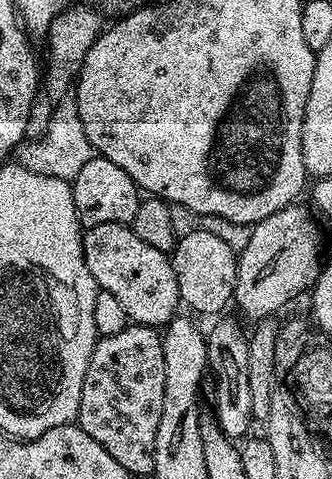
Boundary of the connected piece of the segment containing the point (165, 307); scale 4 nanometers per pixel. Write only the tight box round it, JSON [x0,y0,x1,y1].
[81,223,182,327]

